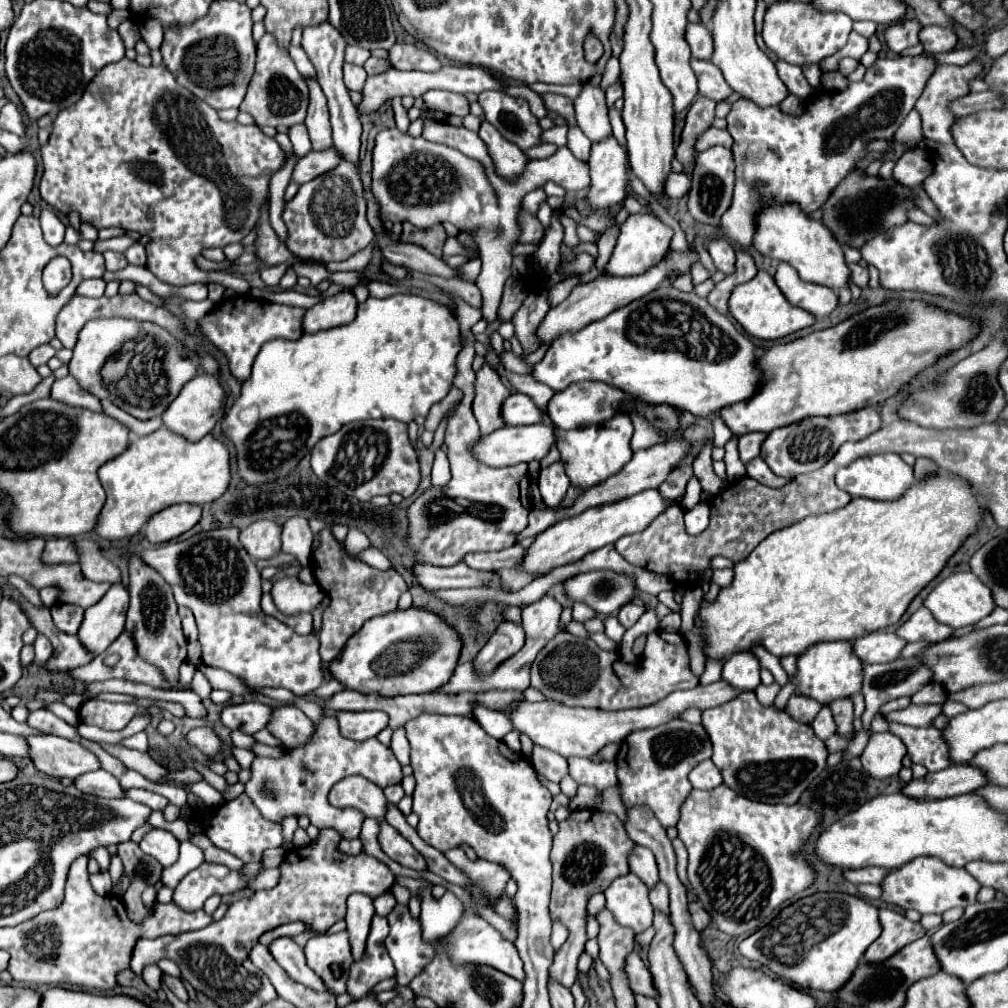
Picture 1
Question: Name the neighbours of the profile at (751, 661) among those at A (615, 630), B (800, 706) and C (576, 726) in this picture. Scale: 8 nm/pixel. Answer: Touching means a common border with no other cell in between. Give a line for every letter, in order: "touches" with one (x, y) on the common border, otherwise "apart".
A: apart
B: apart
C: touches (731, 684)

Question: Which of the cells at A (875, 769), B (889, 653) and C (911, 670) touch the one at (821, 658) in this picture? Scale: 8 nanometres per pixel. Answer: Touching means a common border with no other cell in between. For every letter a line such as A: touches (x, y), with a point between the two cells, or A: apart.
A: apart
B: touches (855, 653)
C: touches (862, 677)

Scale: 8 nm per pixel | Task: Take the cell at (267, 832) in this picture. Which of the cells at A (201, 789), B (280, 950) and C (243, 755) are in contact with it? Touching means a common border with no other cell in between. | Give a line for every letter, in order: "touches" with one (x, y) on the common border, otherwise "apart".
A: touches (216, 805)
B: apart
C: apart

